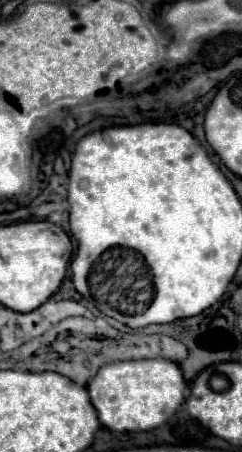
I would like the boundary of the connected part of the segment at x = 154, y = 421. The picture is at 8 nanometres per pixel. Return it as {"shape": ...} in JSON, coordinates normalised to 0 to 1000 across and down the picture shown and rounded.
{"shape":[[[698,794],[483,799],[417,812],[360,847],[409,931],[459,954],[624,954],[682,940],[764,887],[773,847],[731,803]]]}

